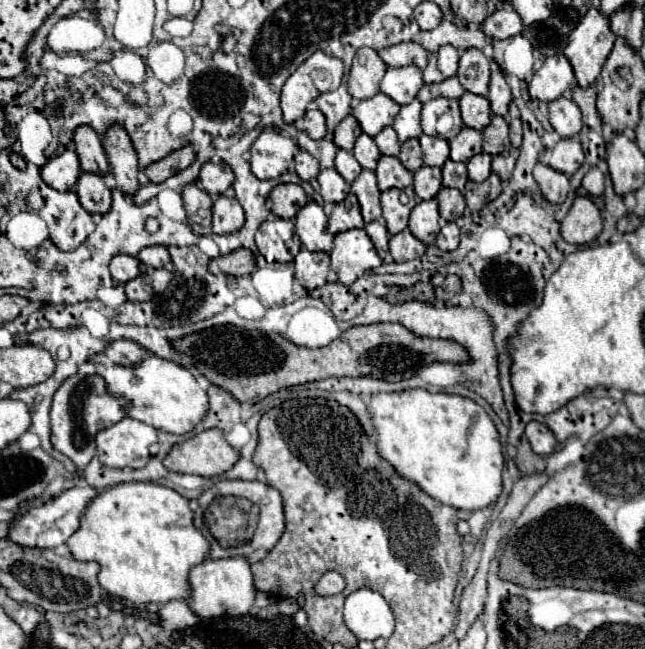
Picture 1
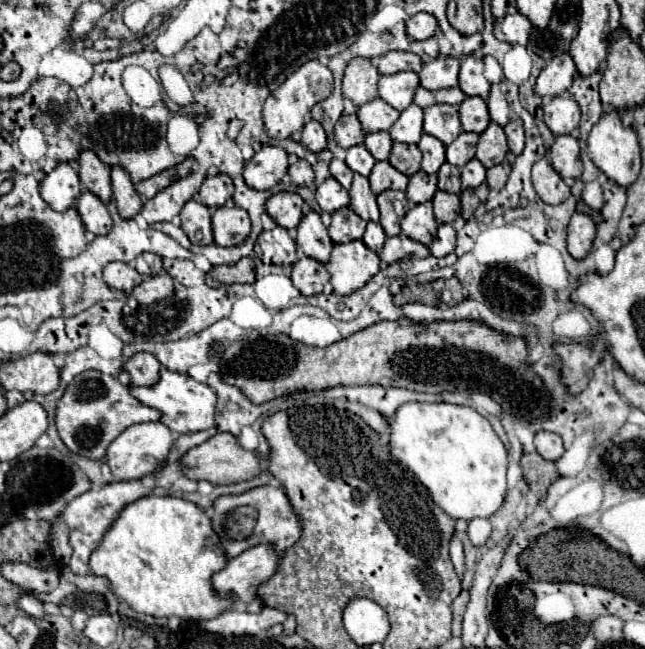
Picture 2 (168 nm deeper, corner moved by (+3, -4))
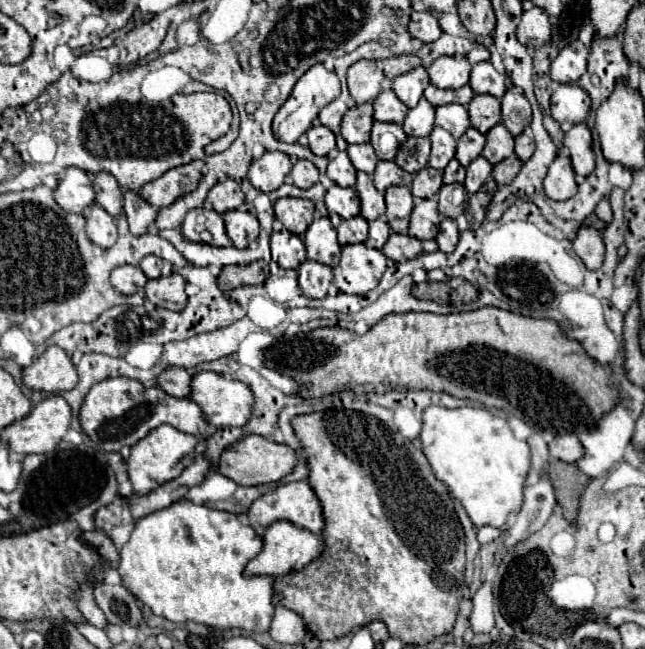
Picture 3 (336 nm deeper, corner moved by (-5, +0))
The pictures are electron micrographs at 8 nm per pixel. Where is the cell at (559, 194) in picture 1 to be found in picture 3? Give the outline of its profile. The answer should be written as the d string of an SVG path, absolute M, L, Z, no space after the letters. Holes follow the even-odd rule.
M561 155L555 157L555 161L549 165L543 187L545 187L545 193L555 201L565 201L575 195L577 181L575 181L575 173L569 157L561 157Z

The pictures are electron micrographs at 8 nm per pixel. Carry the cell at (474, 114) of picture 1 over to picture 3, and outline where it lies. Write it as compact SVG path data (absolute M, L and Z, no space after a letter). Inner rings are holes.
M475 95L467 109L471 125L481 133L487 133L491 127L501 123L501 101L493 95Z

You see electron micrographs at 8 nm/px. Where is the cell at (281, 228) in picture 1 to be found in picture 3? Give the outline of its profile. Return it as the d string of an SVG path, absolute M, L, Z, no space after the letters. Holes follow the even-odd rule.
M287 229L273 233L271 235L271 257L283 269L297 269L307 259L307 251L305 251L305 243L301 235L295 235Z

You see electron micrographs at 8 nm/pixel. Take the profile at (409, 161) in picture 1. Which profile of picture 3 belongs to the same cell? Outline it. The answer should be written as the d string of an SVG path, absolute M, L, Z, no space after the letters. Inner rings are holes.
M407 137L395 155L395 163L407 173L417 173L427 167L429 161L429 139L425 137Z

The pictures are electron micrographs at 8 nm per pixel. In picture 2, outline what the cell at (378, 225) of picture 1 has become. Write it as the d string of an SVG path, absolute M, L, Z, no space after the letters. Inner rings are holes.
M367 223L367 231L363 235L363 243L371 251L379 253L381 247L383 247L383 243L385 243L385 239L387 239L387 235L385 235L385 231L383 231L383 227L379 223Z

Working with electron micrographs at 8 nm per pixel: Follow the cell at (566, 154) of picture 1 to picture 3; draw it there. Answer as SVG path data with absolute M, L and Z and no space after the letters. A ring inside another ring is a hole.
M585 123L573 125L563 139L563 145L571 151L573 171L577 175L589 175L595 169L595 155L591 151L591 133Z

